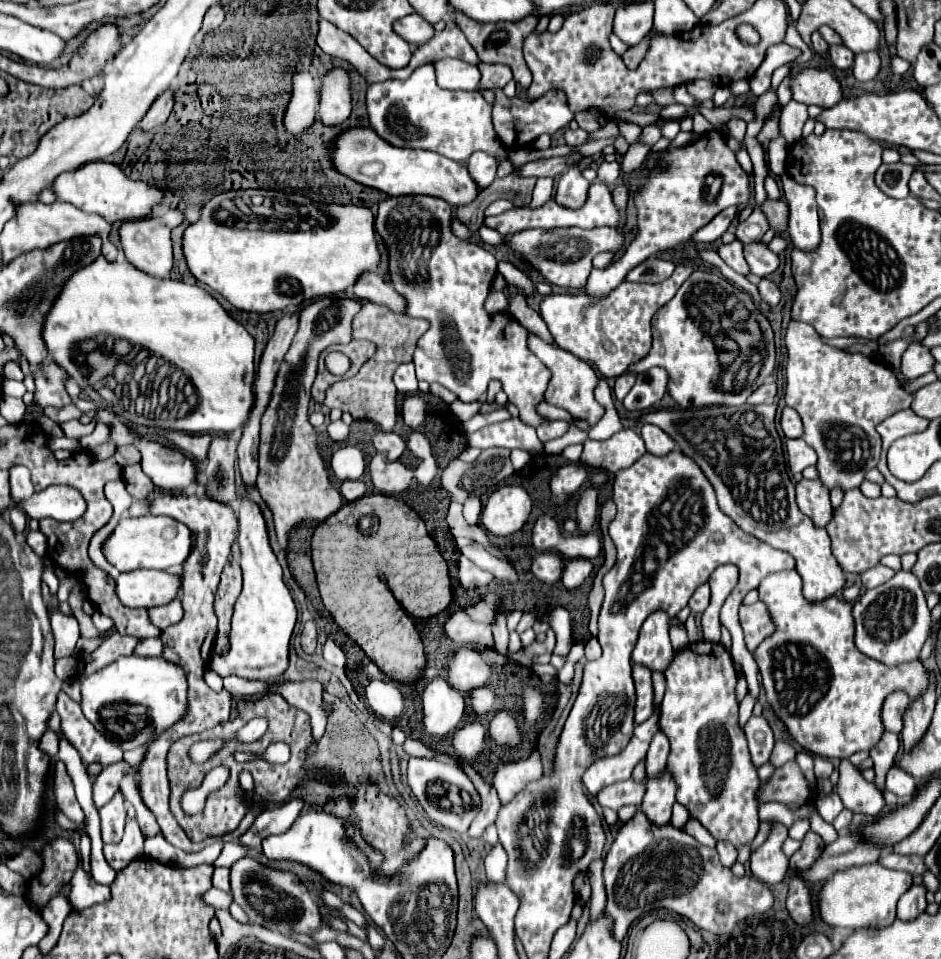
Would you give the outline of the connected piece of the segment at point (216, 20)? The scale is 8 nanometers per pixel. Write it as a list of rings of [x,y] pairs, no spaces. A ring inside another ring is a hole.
[[[214,4],[204,16],[199,36],[205,36],[207,33],[216,30],[222,24],[222,20],[224,20],[224,10],[218,4]]]

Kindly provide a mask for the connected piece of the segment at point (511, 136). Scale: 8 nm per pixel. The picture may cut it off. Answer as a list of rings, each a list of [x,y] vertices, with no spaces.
[[[496,90],[496,104],[492,108],[492,118],[494,118],[494,130],[502,146],[512,150],[532,144],[540,134],[554,134],[556,130],[564,128],[574,118],[574,114],[566,106],[566,94],[560,90],[550,90],[536,102],[522,98],[506,98],[502,90]]]

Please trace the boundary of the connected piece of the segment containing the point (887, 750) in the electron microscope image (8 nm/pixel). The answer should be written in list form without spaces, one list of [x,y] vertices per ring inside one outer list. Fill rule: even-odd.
[[[886,732],[886,734],[882,736],[882,740],[878,742],[878,746],[874,746],[874,750],[870,750],[870,758],[874,760],[874,770],[876,770],[876,780],[874,780],[874,784],[876,784],[880,790],[884,790],[886,770],[890,770],[890,766],[894,764],[896,754],[898,754],[898,748],[900,748],[898,734]]]

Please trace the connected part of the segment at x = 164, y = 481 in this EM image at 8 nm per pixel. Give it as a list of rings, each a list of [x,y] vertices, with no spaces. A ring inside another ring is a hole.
[[[146,438],[136,440],[142,452],[142,470],[156,488],[188,488],[194,482],[194,462],[180,450],[168,448]]]

